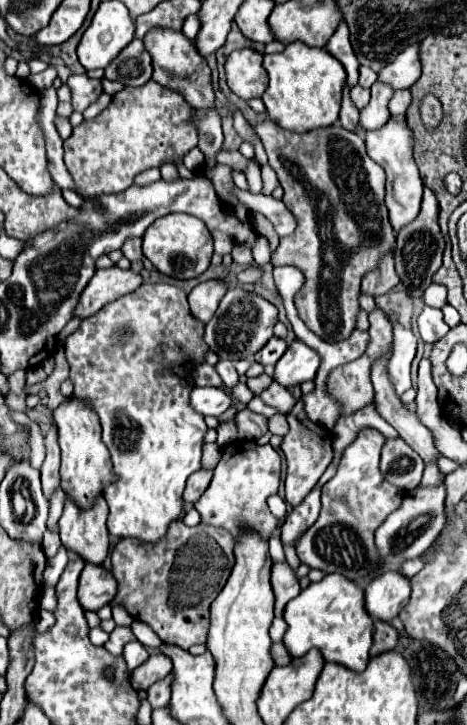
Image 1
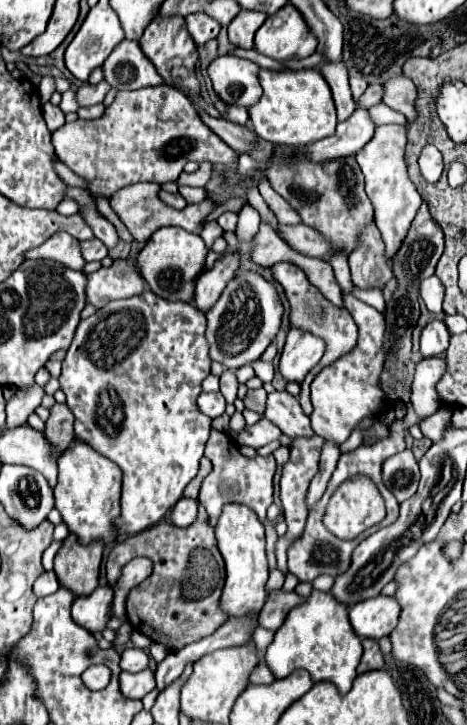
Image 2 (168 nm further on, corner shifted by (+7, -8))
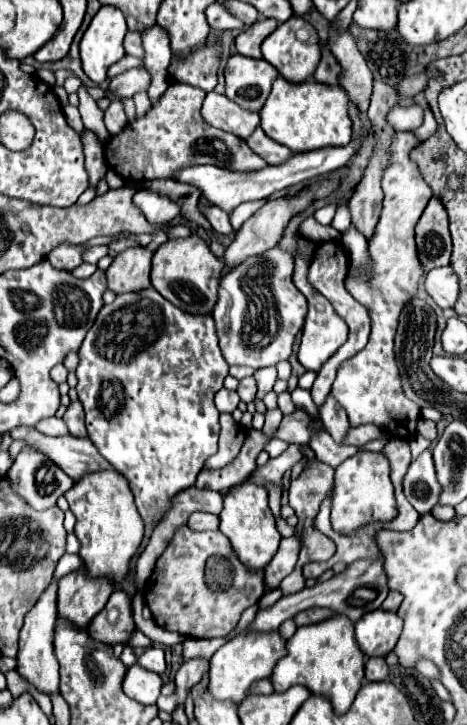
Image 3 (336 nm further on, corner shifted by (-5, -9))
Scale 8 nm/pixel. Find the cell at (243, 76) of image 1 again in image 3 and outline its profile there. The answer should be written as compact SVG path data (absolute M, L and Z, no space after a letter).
M242 54L230 56L226 70L226 96L244 110L260 112L278 70L266 60L254 60Z

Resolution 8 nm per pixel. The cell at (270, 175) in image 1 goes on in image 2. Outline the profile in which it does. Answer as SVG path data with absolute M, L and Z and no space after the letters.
M250 203L244 205L242 211L240 211L240 221L238 221L238 229L236 229L238 241L250 241L250 239L254 239L254 235L258 233L260 223L262 223L260 213Z

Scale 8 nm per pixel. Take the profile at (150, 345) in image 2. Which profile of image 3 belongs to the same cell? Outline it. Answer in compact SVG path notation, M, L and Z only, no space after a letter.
M144 288L140 292L130 292L130 294L118 294L112 304L104 304L102 310L98 312L98 318L96 318L94 326L88 330L84 342L82 342L82 346L78 350L78 358L80 358L80 364L76 368L76 376L78 376L76 390L78 390L80 402L84 404L88 438L94 442L98 452L120 474L124 474L124 478L128 478L130 490L132 490L132 494L136 498L136 506L138 506L138 512L140 512L142 520L146 524L156 524L164 516L164 512L170 508L170 498L174 494L178 494L180 490L192 486L196 482L198 472L204 468L206 458L216 454L216 450L218 450L220 424L218 424L218 410L214 406L214 394L222 388L222 382L228 376L228 362L224 362L222 352L218 348L214 320L212 320L212 316L194 316L194 314L182 312L172 302L162 298L154 288Z

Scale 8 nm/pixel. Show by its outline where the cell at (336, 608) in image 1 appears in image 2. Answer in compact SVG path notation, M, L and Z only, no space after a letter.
M316 589L304 605L296 605L296 609L288 613L288 619L284 619L284 625L276 631L274 641L266 651L266 663L276 679L288 677L296 669L306 669L312 675L312 681L330 681L342 695L350 691L352 681L358 675L356 667L360 657L362 643L348 621L348 607L330 593Z

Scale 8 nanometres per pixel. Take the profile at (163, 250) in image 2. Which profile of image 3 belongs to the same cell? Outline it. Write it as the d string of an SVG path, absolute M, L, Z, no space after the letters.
M198 236L166 240L152 258L150 282L166 300L188 314L212 314L218 300L218 282L224 264L210 252L208 244Z

